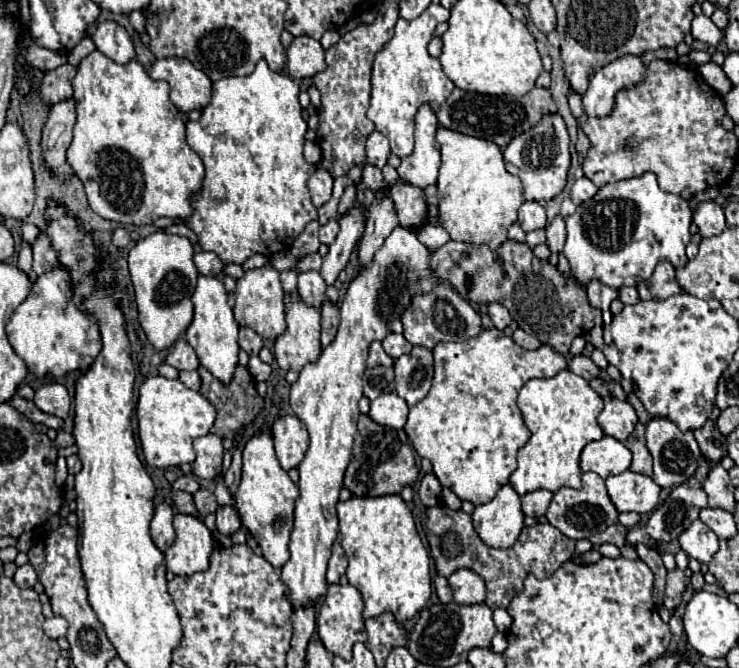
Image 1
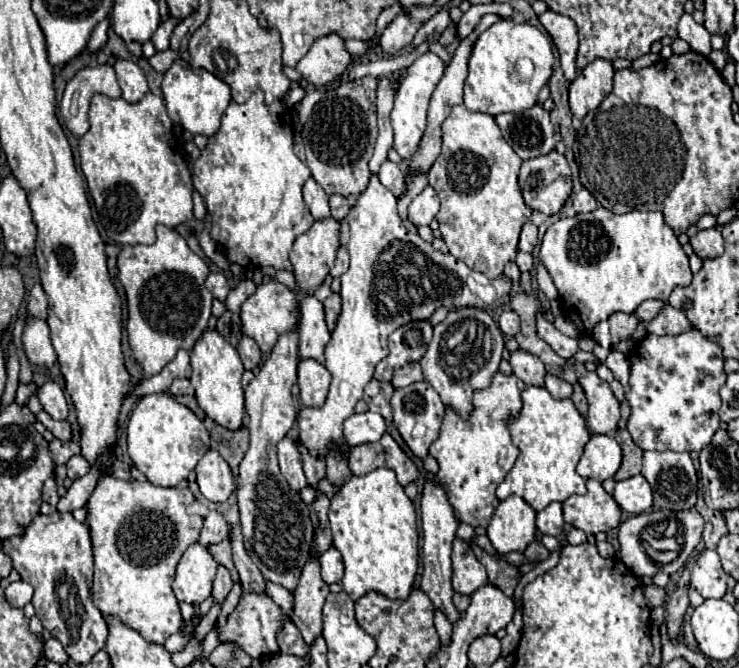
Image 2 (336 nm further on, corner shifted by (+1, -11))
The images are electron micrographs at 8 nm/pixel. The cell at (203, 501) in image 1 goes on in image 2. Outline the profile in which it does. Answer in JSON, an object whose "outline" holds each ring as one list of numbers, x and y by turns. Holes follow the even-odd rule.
{"outline":[[211,510,205,520,203,520,203,528,201,528,201,538,199,544,209,546,209,544,217,544,221,540,225,540,229,534,229,524,225,520,225,516,217,510]]}

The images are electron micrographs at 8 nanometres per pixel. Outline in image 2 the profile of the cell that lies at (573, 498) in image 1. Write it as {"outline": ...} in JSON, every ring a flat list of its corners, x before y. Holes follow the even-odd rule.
{"outline":[[587,480,587,494,571,496,563,502,563,518,585,534,609,532,621,522,621,508,603,490,599,480]]}

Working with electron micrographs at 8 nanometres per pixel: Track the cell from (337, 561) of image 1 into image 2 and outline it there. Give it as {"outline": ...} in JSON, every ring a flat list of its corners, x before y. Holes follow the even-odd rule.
{"outline":[[331,546,327,552,323,552,321,558,319,558,319,564,321,564,321,578,327,584,341,582,341,578,343,578,343,560,341,560,341,554,339,554,337,548]]}

